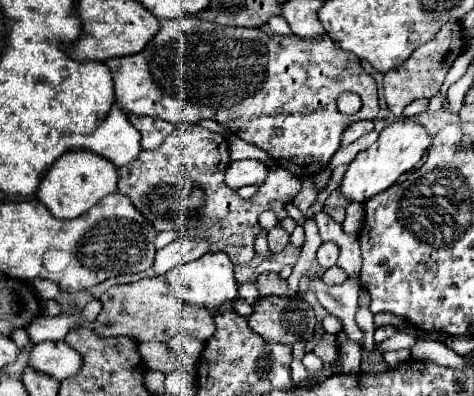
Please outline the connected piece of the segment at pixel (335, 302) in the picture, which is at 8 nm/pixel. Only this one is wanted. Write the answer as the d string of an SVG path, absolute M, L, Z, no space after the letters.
M350 278L340 286L328 286L322 280L312 280L312 288L318 296L318 302L328 310L328 314L334 314L342 320L344 334L350 340L360 342L362 330L354 322L354 312L358 310L358 294L360 294L358 280Z

